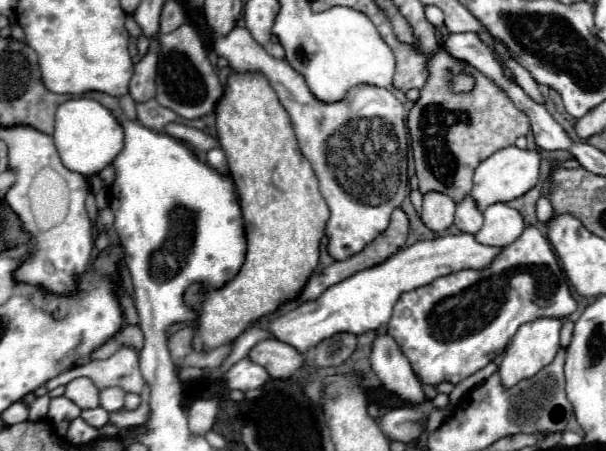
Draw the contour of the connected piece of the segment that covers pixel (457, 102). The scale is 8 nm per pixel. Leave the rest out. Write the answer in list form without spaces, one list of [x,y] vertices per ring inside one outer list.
[[[443,47],[435,53],[429,61],[429,81],[425,89],[421,89],[421,97],[407,117],[421,193],[437,191],[449,195],[453,201],[461,201],[461,197],[471,193],[473,171],[483,159],[513,145],[515,139],[527,135],[531,127],[525,113],[515,109],[509,97],[505,97],[493,81],[477,73],[477,69],[473,69],[473,75],[477,77],[473,93],[449,93],[449,77],[457,65],[461,65],[461,61],[445,53]]]

